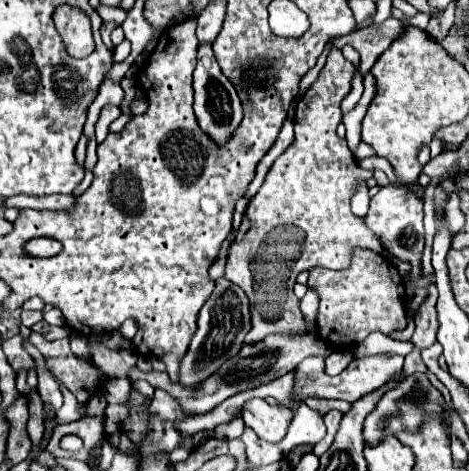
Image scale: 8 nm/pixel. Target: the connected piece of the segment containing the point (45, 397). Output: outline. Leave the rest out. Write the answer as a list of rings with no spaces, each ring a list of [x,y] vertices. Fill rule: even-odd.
[[[26,341],[26,351],[34,357],[34,361],[38,363],[38,395],[40,395],[40,399],[42,399],[42,403],[44,405],[48,405],[48,407],[52,407],[54,411],[58,411],[60,407],[62,407],[62,393],[60,393],[60,389],[58,389],[58,383],[54,381],[54,377],[52,377],[52,373],[48,373],[46,369],[44,369],[44,359],[42,359],[42,355],[38,353],[38,349],[36,347],[32,347],[32,345],[28,345],[28,341]]]

